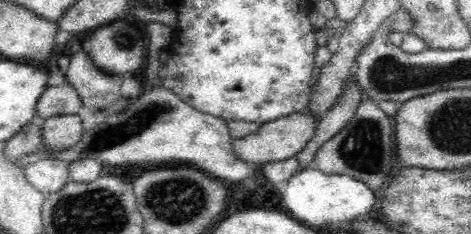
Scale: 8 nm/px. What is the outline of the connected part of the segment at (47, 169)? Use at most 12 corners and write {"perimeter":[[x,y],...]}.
{"perimeter":[[43,158],[24,175],[39,193],[57,193],[70,181],[70,163]]}

